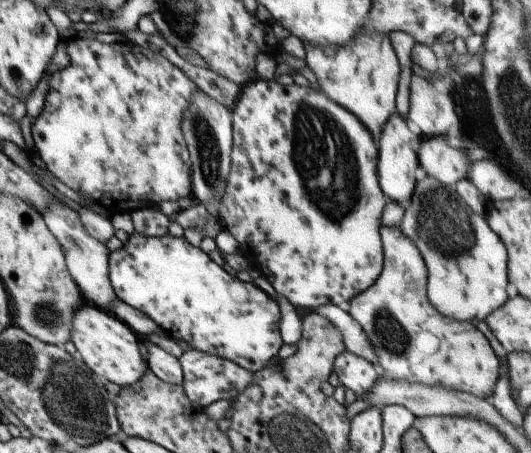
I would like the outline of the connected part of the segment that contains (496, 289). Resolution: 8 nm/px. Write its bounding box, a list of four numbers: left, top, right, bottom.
[400,167,509,321]

